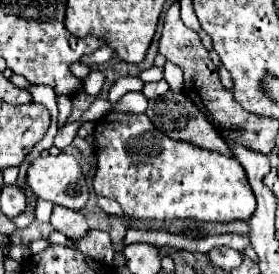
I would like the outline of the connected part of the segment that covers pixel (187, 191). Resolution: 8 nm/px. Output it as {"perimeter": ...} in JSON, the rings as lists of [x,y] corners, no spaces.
{"perimeter":[[[110,111],[94,127],[94,153],[100,159],[100,169],[94,177],[94,191],[96,195],[104,195],[120,203],[122,211],[130,219],[144,219],[144,221],[172,221],[172,219],[192,219],[192,221],[248,221],[256,209],[254,193],[250,191],[246,171],[234,157],[224,157],[216,151],[206,151],[194,147],[192,143],[172,141],[170,137],[162,135],[146,117],[134,113],[118,113]]]}

